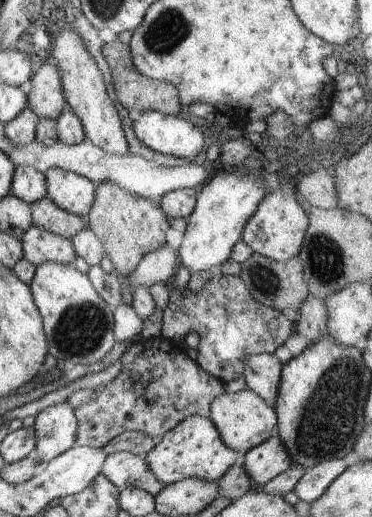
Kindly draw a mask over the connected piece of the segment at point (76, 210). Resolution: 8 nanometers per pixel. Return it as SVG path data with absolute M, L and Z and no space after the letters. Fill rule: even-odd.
M51 168L44 173L47 197L75 215L87 215L95 201L96 184L77 173Z

